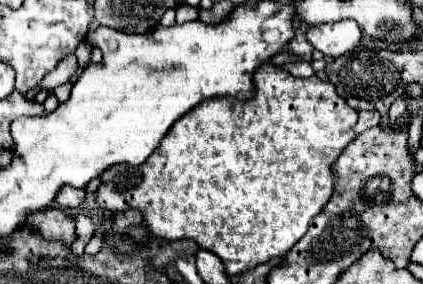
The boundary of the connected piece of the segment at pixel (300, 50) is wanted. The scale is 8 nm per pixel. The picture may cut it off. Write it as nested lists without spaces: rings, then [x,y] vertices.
[[[294,21],[294,32],[296,33],[296,39],[292,43],[288,43],[288,49],[292,49],[298,57],[302,57],[304,61],[312,61],[312,45],[308,42],[303,25],[300,25],[300,21]]]

